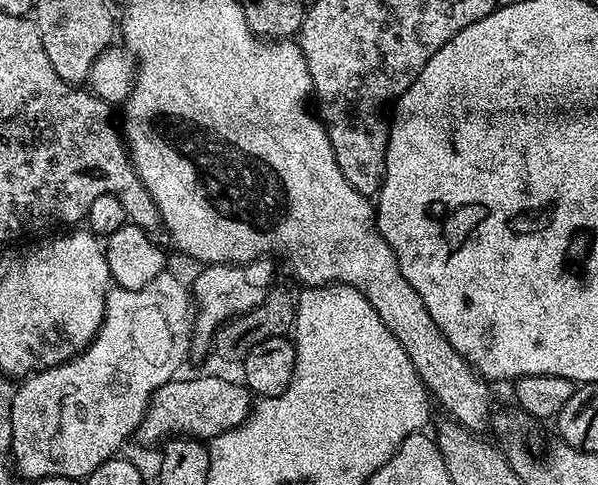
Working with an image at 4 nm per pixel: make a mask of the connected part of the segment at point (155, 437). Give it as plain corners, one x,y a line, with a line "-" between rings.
213,374
207,375
206,378
181,381
174,380
163,384
163,388
153,393
153,400
137,429
136,441
161,444
174,436
212,440
242,426
255,405
254,395
249,387
240,381
228,382
227,379
216,378

